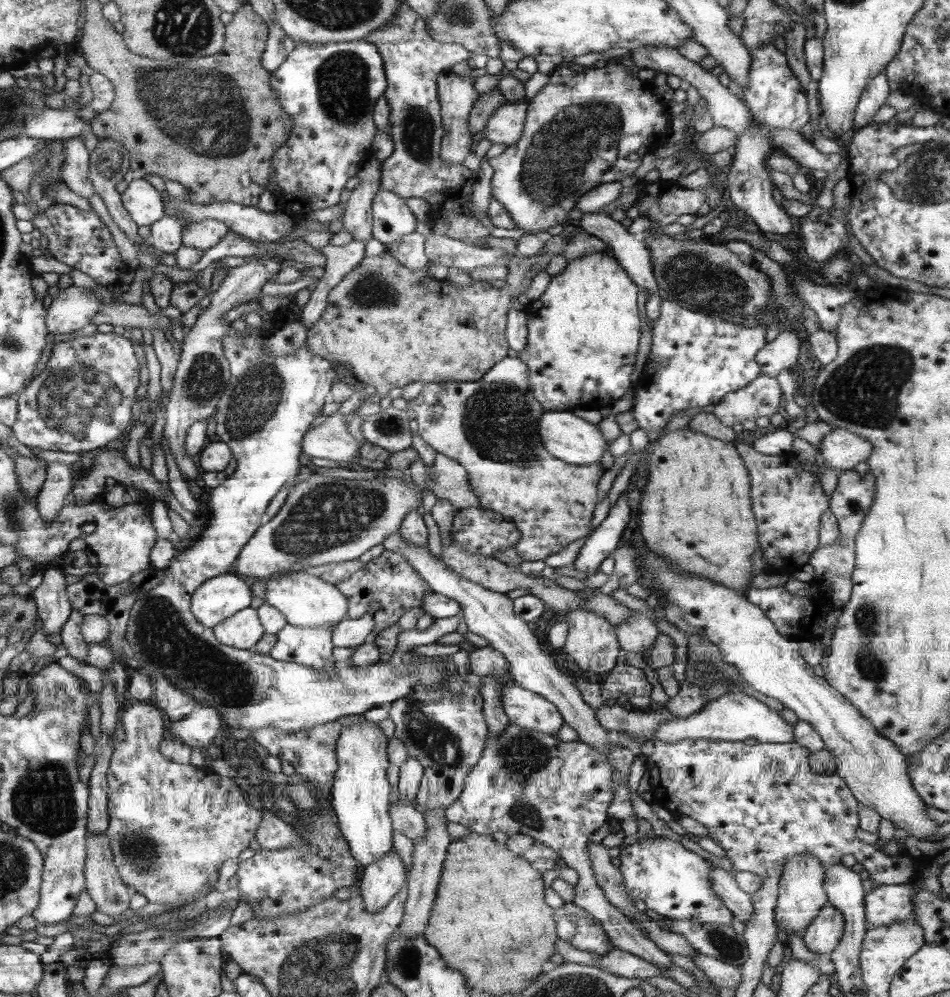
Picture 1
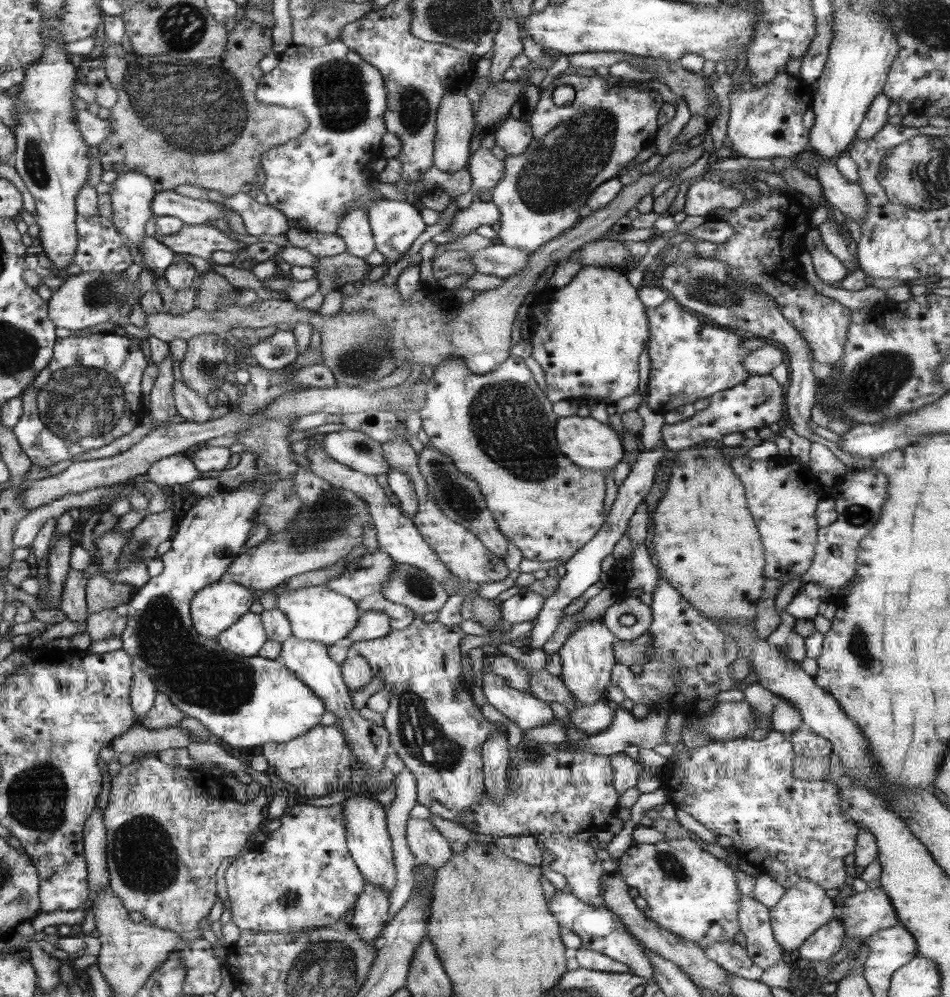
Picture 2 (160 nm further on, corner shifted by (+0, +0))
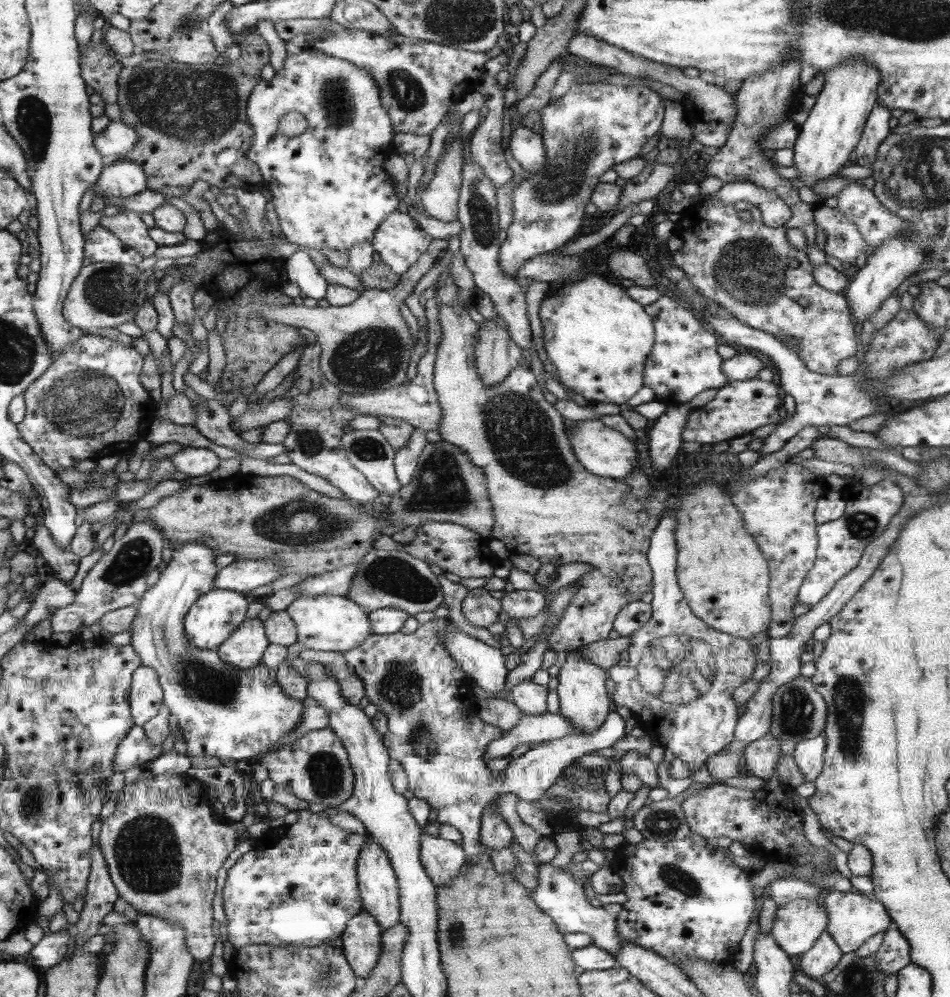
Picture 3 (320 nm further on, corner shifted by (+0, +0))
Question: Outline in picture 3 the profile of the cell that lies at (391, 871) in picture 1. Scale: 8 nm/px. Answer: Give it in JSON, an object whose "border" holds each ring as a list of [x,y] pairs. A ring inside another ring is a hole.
{"border":[[[362,908],[362,912],[350,920],[338,943],[346,954],[346,961],[353,966],[358,980],[369,978],[381,959],[382,926],[374,921],[374,916]]]}

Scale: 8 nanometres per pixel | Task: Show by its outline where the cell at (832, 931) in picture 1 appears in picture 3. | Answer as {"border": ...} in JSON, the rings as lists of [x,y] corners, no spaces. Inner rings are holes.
{"border":[[[824,931],[820,939],[814,943],[814,946],[808,952],[804,952],[804,955],[800,958],[798,970],[810,979],[820,981],[824,975],[836,968],[842,957],[843,952],[834,943],[830,934]]]}

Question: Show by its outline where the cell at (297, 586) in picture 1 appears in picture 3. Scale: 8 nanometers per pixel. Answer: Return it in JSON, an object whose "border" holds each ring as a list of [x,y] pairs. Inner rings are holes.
{"border":[[[300,596],[285,611],[295,622],[297,642],[306,649],[343,654],[361,646],[374,631],[369,613],[348,596]]]}

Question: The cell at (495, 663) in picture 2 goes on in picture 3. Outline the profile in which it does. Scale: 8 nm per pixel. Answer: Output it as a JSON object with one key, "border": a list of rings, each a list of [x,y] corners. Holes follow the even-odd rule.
{"border":[[[531,680],[519,682],[513,689],[511,701],[523,714],[534,716],[544,714],[548,711],[546,700],[549,694],[549,688],[536,684]]]}

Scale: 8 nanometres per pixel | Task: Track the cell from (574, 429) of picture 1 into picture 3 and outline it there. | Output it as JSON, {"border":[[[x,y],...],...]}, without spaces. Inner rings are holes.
{"border":[[[599,419],[577,422],[572,429],[568,429],[566,432],[577,460],[595,476],[624,481],[640,465],[640,458],[638,458],[640,454],[637,446],[634,446],[634,442],[628,440],[628,437],[622,432],[618,432],[617,429],[604,425]]]}

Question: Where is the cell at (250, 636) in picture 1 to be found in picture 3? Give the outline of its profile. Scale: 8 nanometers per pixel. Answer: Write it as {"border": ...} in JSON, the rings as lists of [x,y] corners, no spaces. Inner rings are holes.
{"border":[[[260,619],[245,620],[216,652],[226,664],[236,668],[248,669],[257,666],[270,646],[265,632],[265,625]]]}

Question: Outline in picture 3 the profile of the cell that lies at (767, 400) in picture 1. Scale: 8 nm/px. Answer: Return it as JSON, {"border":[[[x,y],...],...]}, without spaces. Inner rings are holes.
{"border":[[[758,378],[730,381],[718,389],[712,401],[693,409],[682,431],[682,442],[697,442],[704,448],[710,448],[716,443],[751,434],[768,424],[777,425],[785,417],[782,397],[782,388],[772,381]]]}

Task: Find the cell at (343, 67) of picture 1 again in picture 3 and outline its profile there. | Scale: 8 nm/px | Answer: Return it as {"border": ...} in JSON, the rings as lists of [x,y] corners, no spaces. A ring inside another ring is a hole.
{"border":[[[305,48],[302,53],[296,55],[288,55],[282,65],[282,71],[275,73],[272,79],[260,80],[260,83],[249,94],[247,108],[248,117],[253,127],[253,146],[248,152],[248,157],[260,168],[261,175],[264,177],[263,184],[272,193],[271,198],[280,220],[280,230],[290,242],[294,242],[298,246],[312,248],[312,250],[319,250],[321,253],[323,250],[344,250],[347,253],[355,244],[361,244],[361,242],[372,243],[378,228],[384,223],[386,217],[392,215],[394,210],[398,208],[400,202],[398,202],[398,196],[394,194],[392,178],[388,172],[384,172],[385,168],[382,168],[382,162],[392,152],[390,144],[392,144],[392,136],[394,136],[395,130],[392,117],[389,112],[386,112],[384,105],[380,104],[380,97],[381,94],[378,94],[377,82],[374,81],[372,74],[368,74],[366,70],[360,69],[356,64],[352,64],[348,60],[328,56],[324,52],[310,48]],[[289,112],[300,112],[309,121],[309,127],[302,134],[295,137],[286,137],[279,132],[279,122]]]}

